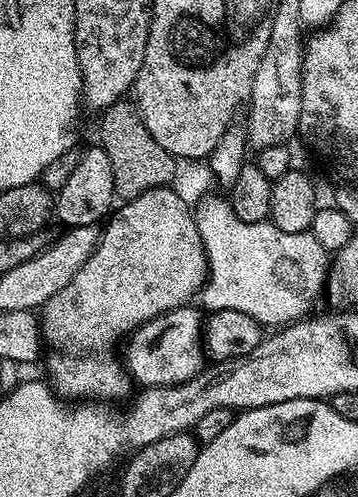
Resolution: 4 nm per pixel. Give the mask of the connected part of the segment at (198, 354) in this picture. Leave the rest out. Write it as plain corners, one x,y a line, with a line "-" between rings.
193,304
181,305
179,309
168,311
148,323
144,323
139,329
130,334
126,345
126,357
124,364
127,373
139,386
153,387
156,385
179,385
188,379
192,379
197,373
201,373
207,364
208,357
204,352
204,317
194,310

